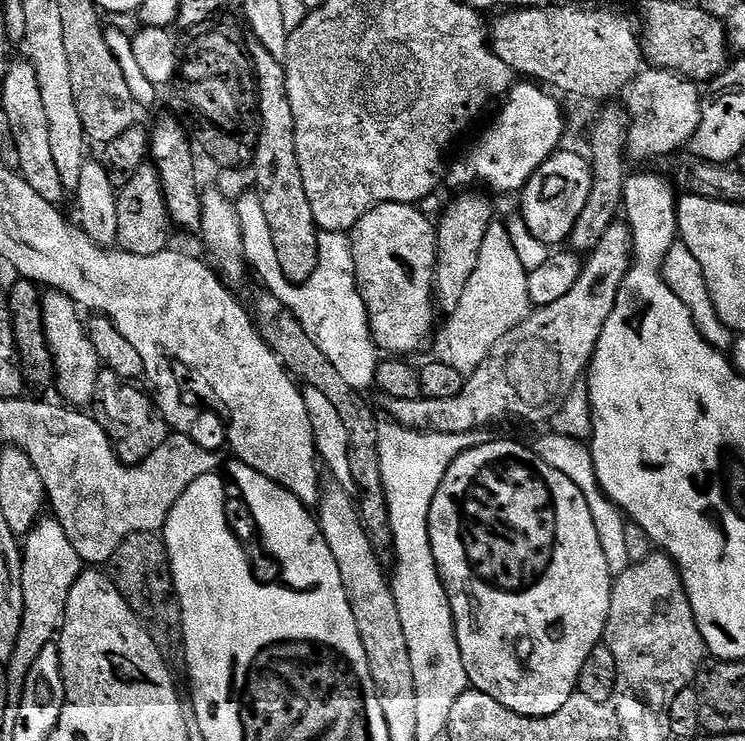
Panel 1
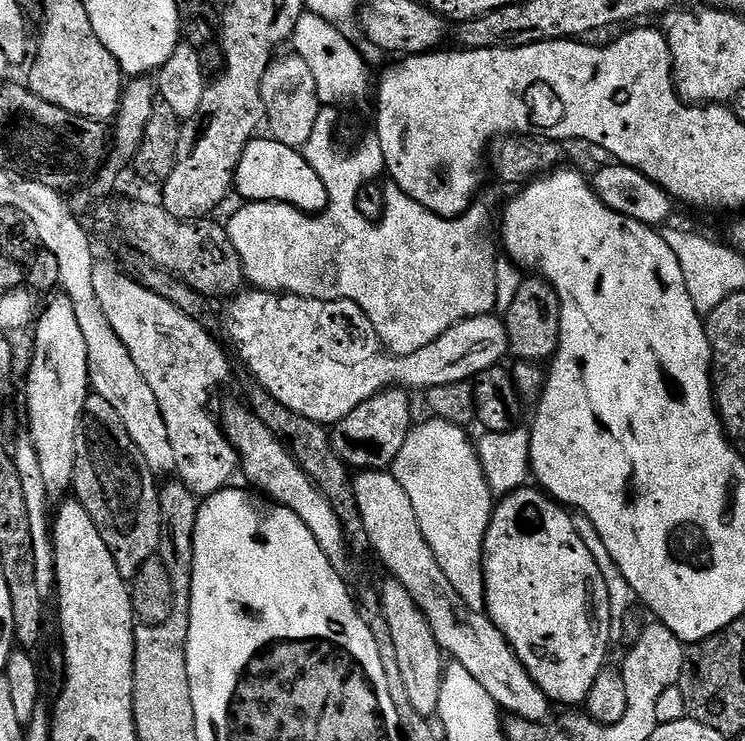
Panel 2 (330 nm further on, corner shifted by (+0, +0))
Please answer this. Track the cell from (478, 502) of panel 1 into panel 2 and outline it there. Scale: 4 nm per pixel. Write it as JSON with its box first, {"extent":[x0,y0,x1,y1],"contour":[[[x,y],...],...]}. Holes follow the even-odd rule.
{"extent":[484,486,614,705],"contour":[[[523,486],[515,492],[505,495],[492,509],[492,521],[486,530],[484,539],[484,581],[486,582],[486,615],[492,619],[494,626],[502,630],[502,634],[510,642],[514,654],[526,666],[530,678],[546,695],[549,701],[560,704],[583,705],[590,694],[590,688],[601,671],[606,668],[608,660],[608,643],[614,640],[614,621],[610,610],[610,594],[606,590],[606,578],[602,578],[602,570],[598,570],[598,562],[594,562],[594,554],[586,550],[586,542],[578,538],[578,530],[572,521],[573,513],[563,504],[556,503],[547,492],[536,486]]]}

